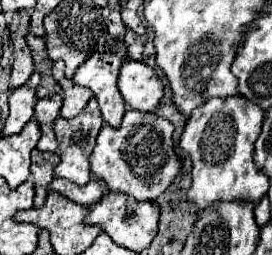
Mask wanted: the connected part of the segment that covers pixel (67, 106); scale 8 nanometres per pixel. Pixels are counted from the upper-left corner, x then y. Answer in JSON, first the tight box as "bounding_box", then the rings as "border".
{"bounding_box":[52,60,92,118],"border":[[[58,60],[58,62],[54,64],[52,76],[54,76],[54,80],[60,84],[62,96],[64,96],[64,104],[62,104],[60,116],[62,116],[62,118],[74,118],[74,116],[78,116],[78,114],[84,110],[84,106],[88,104],[88,100],[92,98],[92,92],[90,92],[88,88],[74,86],[74,82],[64,76],[64,62],[62,62],[62,60]]]}

